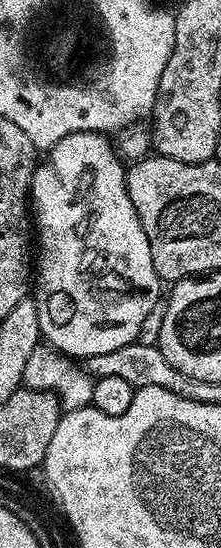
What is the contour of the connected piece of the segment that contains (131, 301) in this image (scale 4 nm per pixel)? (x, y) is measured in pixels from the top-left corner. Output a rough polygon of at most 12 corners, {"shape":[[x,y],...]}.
{"shape":[[100,131],[36,164],[35,302],[74,361],[163,295]]}

